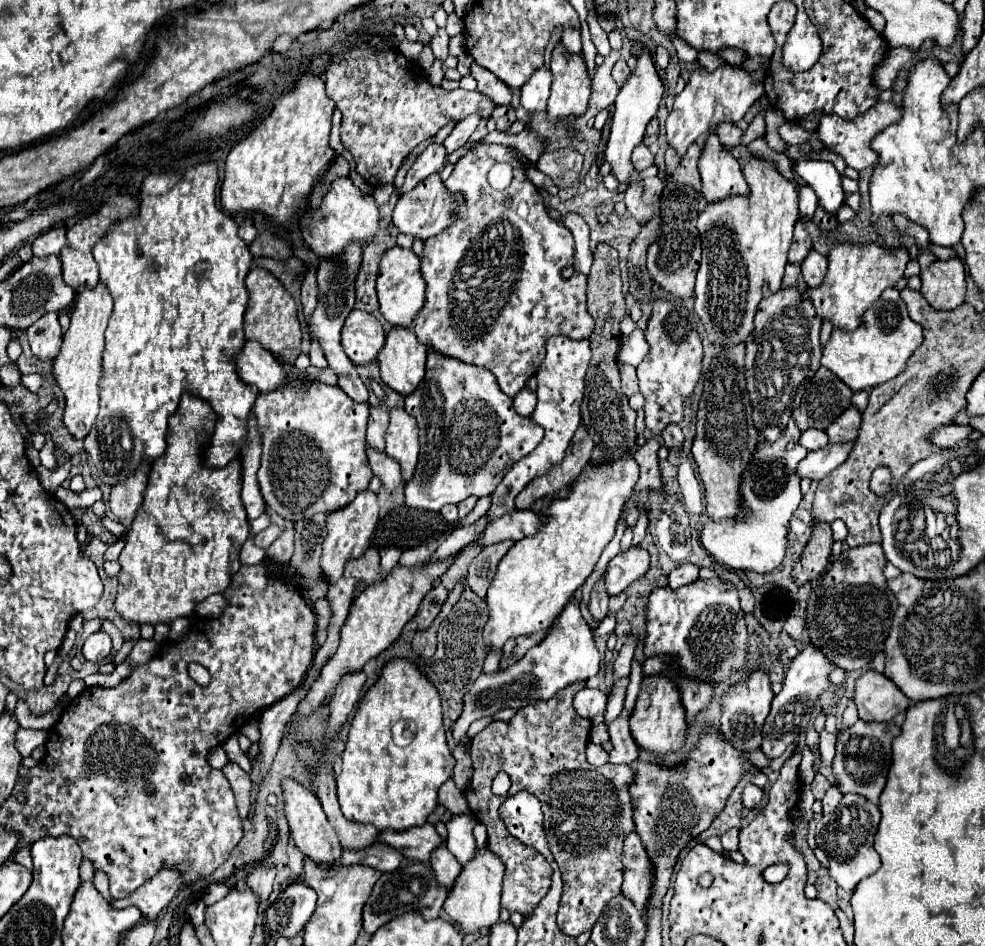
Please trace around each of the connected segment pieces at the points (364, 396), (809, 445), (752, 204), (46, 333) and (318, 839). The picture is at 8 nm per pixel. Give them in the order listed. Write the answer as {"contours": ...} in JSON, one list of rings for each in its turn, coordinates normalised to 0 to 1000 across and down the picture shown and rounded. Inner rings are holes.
{"contours":[[[[357,256],[347,268],[343,268],[343,273],[325,273],[325,281],[321,288],[321,296],[323,296],[323,321],[319,326],[319,330],[313,336],[313,349],[317,359],[321,359],[333,381],[333,387],[343,395],[343,408],[359,423],[359,425],[374,425],[374,412],[368,406],[368,402],[363,400],[363,393],[359,389],[359,385],[355,383],[355,378],[351,376],[351,372],[347,370],[345,364],[345,349],[349,345],[351,334],[355,332],[355,328],[359,326],[359,298],[363,292],[363,285],[368,281],[368,260]]],[[[820,452],[814,457],[814,463],[812,463],[812,469],[818,474],[818,476],[832,476],[841,469],[841,459],[839,455],[828,455],[828,452]]],[[[761,163],[753,175],[755,188],[761,203],[757,207],[743,205],[741,209],[721,214],[717,222],[709,228],[709,245],[713,254],[713,277],[707,290],[707,321],[705,328],[711,334],[717,353],[723,362],[731,366],[743,366],[747,362],[757,362],[765,349],[765,330],[774,317],[774,302],[780,298],[782,307],[792,307],[796,281],[800,277],[800,262],[804,256],[806,237],[810,235],[810,195],[792,184],[788,173],[780,167]]],[[[45,332],[45,336],[35,340],[26,349],[26,353],[35,376],[51,378],[51,381],[57,378],[57,370],[61,368],[61,357],[63,357],[59,332]]],[[[294,822],[286,825],[286,837],[288,837],[288,858],[292,865],[294,882],[296,882],[301,896],[309,905],[317,907],[319,911],[323,911],[327,915],[339,915],[341,907],[345,907],[345,903],[347,903],[347,894],[343,890],[341,877],[337,875],[337,871],[333,869],[333,865],[325,852],[325,846],[313,833],[309,833],[307,829],[303,829]]]]}

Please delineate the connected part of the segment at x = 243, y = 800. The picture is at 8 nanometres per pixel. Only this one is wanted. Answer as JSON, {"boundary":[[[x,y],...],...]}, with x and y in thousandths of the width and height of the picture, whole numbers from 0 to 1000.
{"boundary":[[[232,805],[225,813],[225,816],[227,816],[227,820],[229,820],[234,831],[236,831],[244,865],[252,865],[252,858],[254,858],[254,852],[256,852],[256,848],[254,848],[256,827],[253,817],[244,814],[244,811],[237,805]]]}

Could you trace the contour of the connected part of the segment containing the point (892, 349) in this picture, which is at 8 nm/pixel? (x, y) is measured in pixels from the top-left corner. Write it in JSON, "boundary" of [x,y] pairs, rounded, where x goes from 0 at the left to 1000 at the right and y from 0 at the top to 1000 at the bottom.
{"boundary":[[[899,304],[897,311],[877,330],[875,340],[869,349],[853,349],[847,347],[843,353],[843,359],[837,364],[837,374],[835,374],[835,385],[845,391],[855,404],[859,404],[859,408],[863,408],[867,414],[869,412],[883,412],[885,408],[891,408],[899,402],[906,402],[910,395],[914,395],[914,391],[918,391],[920,381],[924,378],[924,374],[934,366],[936,362],[936,349],[934,342],[926,340],[926,336],[922,334],[922,328],[918,323],[918,319],[914,319],[914,311],[910,304]]]}

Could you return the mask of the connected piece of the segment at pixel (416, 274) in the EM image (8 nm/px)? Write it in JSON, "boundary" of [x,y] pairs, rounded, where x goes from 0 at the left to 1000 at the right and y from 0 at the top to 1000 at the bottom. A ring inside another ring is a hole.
{"boundary":[[[400,260],[390,266],[384,283],[384,294],[382,294],[382,311],[386,319],[386,330],[388,334],[398,342],[398,345],[418,345],[418,336],[422,334],[422,328],[430,321],[430,296],[426,290],[426,273],[412,262]]]}

